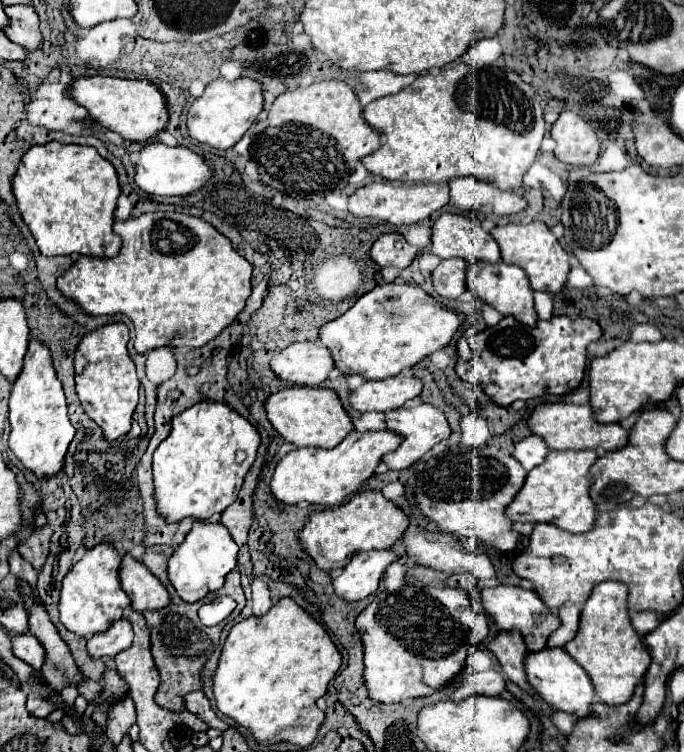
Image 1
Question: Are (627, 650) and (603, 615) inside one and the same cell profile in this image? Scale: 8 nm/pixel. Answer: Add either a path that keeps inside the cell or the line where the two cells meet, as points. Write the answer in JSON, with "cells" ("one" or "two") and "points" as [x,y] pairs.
{"cells":"one","points":[[621,652]]}

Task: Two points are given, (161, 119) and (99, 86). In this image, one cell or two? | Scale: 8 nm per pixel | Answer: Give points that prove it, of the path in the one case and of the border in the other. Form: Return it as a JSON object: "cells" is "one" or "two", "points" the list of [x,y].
{"cells":"one","points":[[160,124]]}

